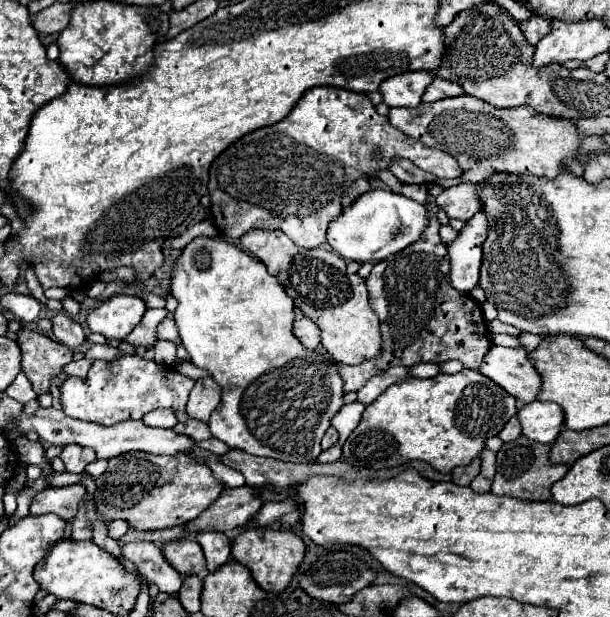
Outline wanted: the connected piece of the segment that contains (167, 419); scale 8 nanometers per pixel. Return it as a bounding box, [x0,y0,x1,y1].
[144,409,178,427]

